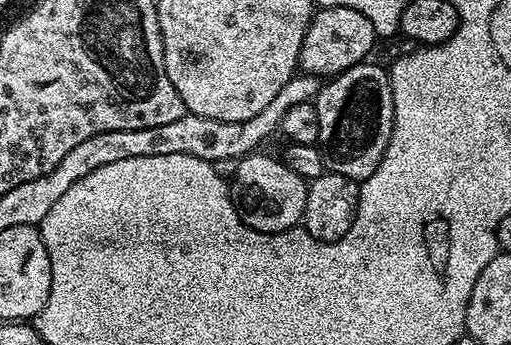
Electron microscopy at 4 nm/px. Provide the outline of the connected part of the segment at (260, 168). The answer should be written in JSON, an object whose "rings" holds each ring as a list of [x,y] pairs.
{"rings":[[[264,153],[243,156],[234,164],[235,176],[229,179],[231,200],[245,225],[261,233],[281,233],[300,226],[305,213],[308,180],[289,169],[282,158]]]}

